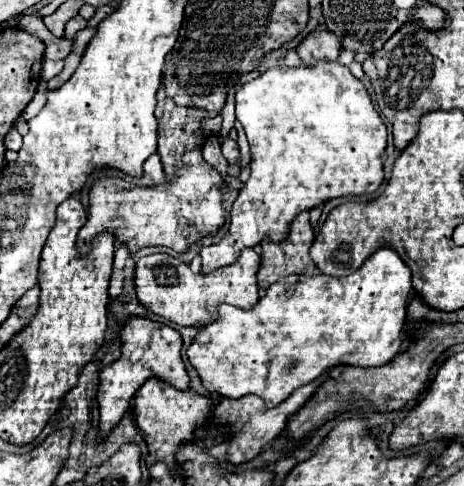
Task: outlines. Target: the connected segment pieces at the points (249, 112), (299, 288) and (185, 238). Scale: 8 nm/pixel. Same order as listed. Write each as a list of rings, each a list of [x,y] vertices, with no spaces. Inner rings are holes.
[[[321,60],[313,68],[271,68],[237,90],[235,106],[237,120],[243,124],[251,144],[251,178],[233,202],[229,232],[223,236],[217,248],[201,248],[205,274],[231,266],[243,248],[257,246],[265,238],[283,242],[289,234],[291,220],[295,220],[299,212],[311,210],[341,196],[373,194],[383,182],[381,156],[387,146],[387,128],[375,112],[363,82],[359,82],[347,66]]]
[[[385,246],[367,258],[365,264],[351,276],[327,278],[325,274],[319,274],[309,278],[293,274],[275,282],[251,310],[221,304],[219,320],[199,328],[187,356],[207,392],[217,392],[223,398],[257,394],[265,400],[267,408],[275,408],[289,398],[293,390],[317,380],[333,366],[379,366],[393,360],[403,342],[411,290],[409,266],[399,260],[397,252]]]
[[[199,148],[187,152],[183,162],[185,166],[177,170],[173,182],[165,182],[163,186],[139,188],[119,178],[103,178],[95,182],[89,194],[89,220],[77,236],[79,254],[91,252],[91,240],[99,232],[111,232],[129,248],[131,256],[145,246],[167,246],[183,254],[201,238],[213,236],[225,224],[221,206],[223,192],[219,190],[223,178],[203,160]]]

